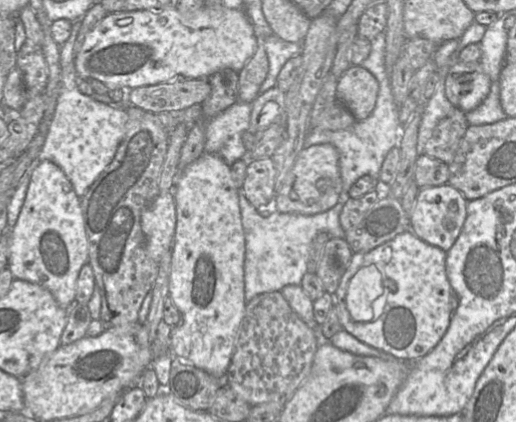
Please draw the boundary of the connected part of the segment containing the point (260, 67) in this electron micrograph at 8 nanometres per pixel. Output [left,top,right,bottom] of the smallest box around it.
[239,37,269,103]

